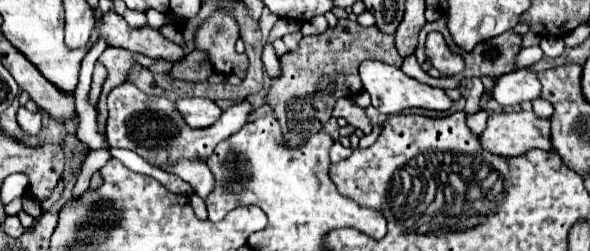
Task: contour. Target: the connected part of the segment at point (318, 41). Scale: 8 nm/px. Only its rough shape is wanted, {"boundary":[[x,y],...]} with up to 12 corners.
{"boundary":[[349,18],[279,58],[265,104],[287,148],[361,92],[363,60],[403,58]]}

